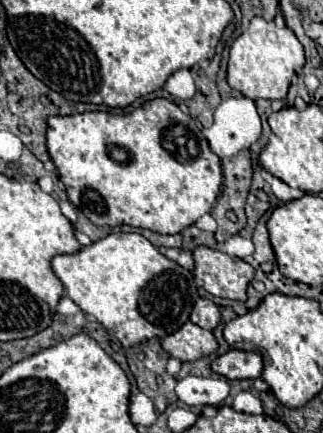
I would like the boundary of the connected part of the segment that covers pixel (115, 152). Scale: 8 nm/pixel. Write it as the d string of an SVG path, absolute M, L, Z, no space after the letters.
M162 97L150 99L144 105L136 107L134 111L128 111L128 113L86 111L86 113L76 113L76 115L50 117L46 137L48 137L46 147L48 147L50 159L54 161L54 165L58 169L58 177L62 179L62 183L66 187L66 195L68 195L70 203L74 207L78 207L94 225L110 225L110 227L114 227L114 225L132 225L132 227L142 227L142 229L150 229L150 231L156 231L156 233L174 235L174 233L180 233L184 227L192 225L198 217L210 213L210 209L212 209L212 205L218 197L218 191L220 191L220 183L222 183L220 159L210 151L208 141L202 135L202 127L198 125L198 121L192 115L180 111L180 107L174 101L168 101L168 99L162 99Z

